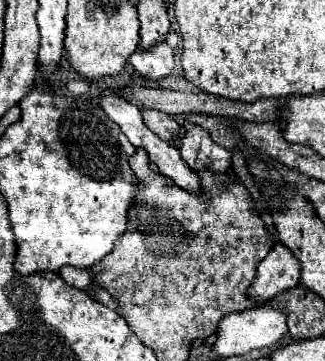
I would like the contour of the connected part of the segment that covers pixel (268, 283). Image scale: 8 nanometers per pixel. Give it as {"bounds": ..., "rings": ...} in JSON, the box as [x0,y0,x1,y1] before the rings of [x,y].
{"bounds":[250,241,300,303],"rings":[[[274,241],[272,251],[262,259],[258,265],[258,277],[250,287],[250,299],[262,303],[278,293],[294,287],[300,279],[300,265],[298,257],[286,249],[280,241]]]}

